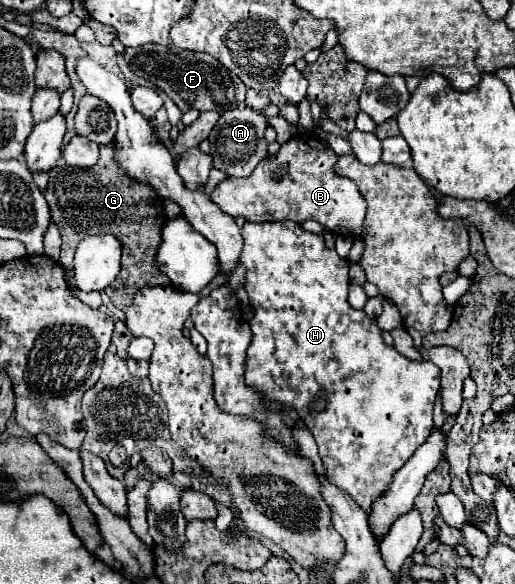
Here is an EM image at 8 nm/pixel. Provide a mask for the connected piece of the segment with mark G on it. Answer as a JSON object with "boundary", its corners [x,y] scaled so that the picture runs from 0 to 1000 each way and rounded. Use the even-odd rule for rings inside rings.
{"boundary":[[[206,247],[194,253],[194,274],[179,288],[140,288],[109,284],[97,295],[93,322],[85,339],[97,353],[101,377],[120,401],[120,435],[117,452],[128,462],[140,462],[140,442],[151,414],[175,401],[221,401],[237,414],[237,466],[206,493],[217,521],[233,531],[249,527],[260,517],[260,507],[280,490],[330,490],[330,476],[303,455],[307,421],[315,414],[315,387],[322,384],[322,366],[315,339],[291,329],[260,308],[241,308],[241,298],[229,291],[217,250]],[[260,322],[276,322],[276,332],[260,342]]]}

